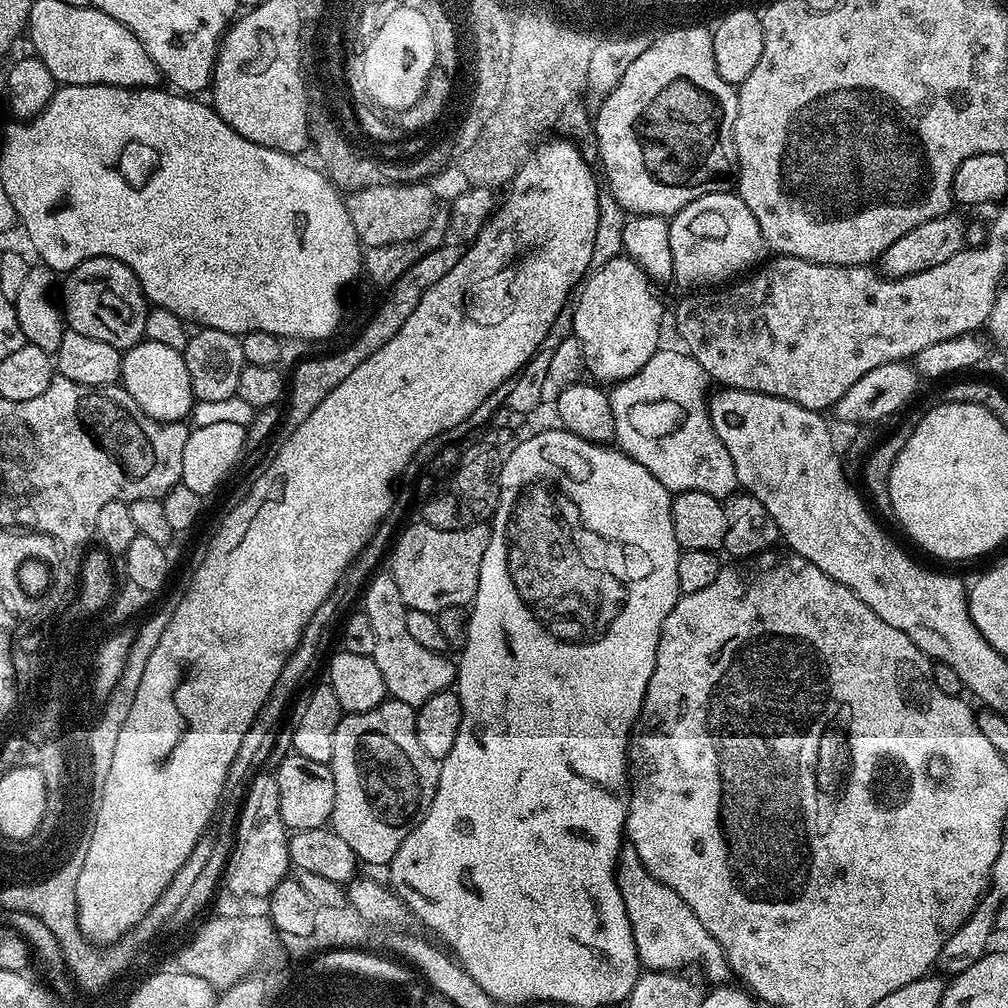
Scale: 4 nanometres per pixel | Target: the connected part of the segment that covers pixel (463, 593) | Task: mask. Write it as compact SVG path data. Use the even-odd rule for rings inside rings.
M417 522L402 532L395 537L390 548L390 571L398 586L398 594L402 594L405 609L426 610L435 614L447 608L471 605L478 590L482 554L486 554L491 527L482 523L466 526L462 530L438 530Z

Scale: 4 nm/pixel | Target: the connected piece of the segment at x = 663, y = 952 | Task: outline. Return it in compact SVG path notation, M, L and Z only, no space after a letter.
M631 846L620 849L620 856L616 859L616 881L618 890L622 894L622 902L626 906L626 914L630 918L630 930L634 934L636 953L645 969L654 972L680 972L688 970L684 968L690 967L691 964L697 964L704 971L709 985L720 986L727 981L724 979L729 979L728 959L722 946L712 937L710 930L706 930L706 926L698 922L694 910L690 910L690 906L686 906L686 902L682 902L682 898L678 898L674 890L670 890L670 886L658 882L658 878L654 878L644 869L642 858L638 858L638 850L634 850Z

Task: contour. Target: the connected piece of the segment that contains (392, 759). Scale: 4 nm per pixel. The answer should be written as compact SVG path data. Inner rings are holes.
M386 698L374 710L341 715L338 730L334 730L334 754L330 765L334 774L334 810L330 827L354 850L357 861L365 865L391 865L398 846L422 822L430 802L438 790L439 763L418 746L416 709L406 702Z

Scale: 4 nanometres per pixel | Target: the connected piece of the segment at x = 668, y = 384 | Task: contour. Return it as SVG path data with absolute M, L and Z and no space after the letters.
M667 346L661 347L630 378L619 381L611 389L612 409L614 410L614 426L616 427L615 443L621 452L626 453L634 462L646 466L662 486L675 494L698 490L702 494L710 494L715 500L723 501L737 491L734 462L730 462L730 454L726 446L722 446L722 438L714 430L708 413L708 395L710 378L698 366L698 362L689 356L687 351L675 352Z

